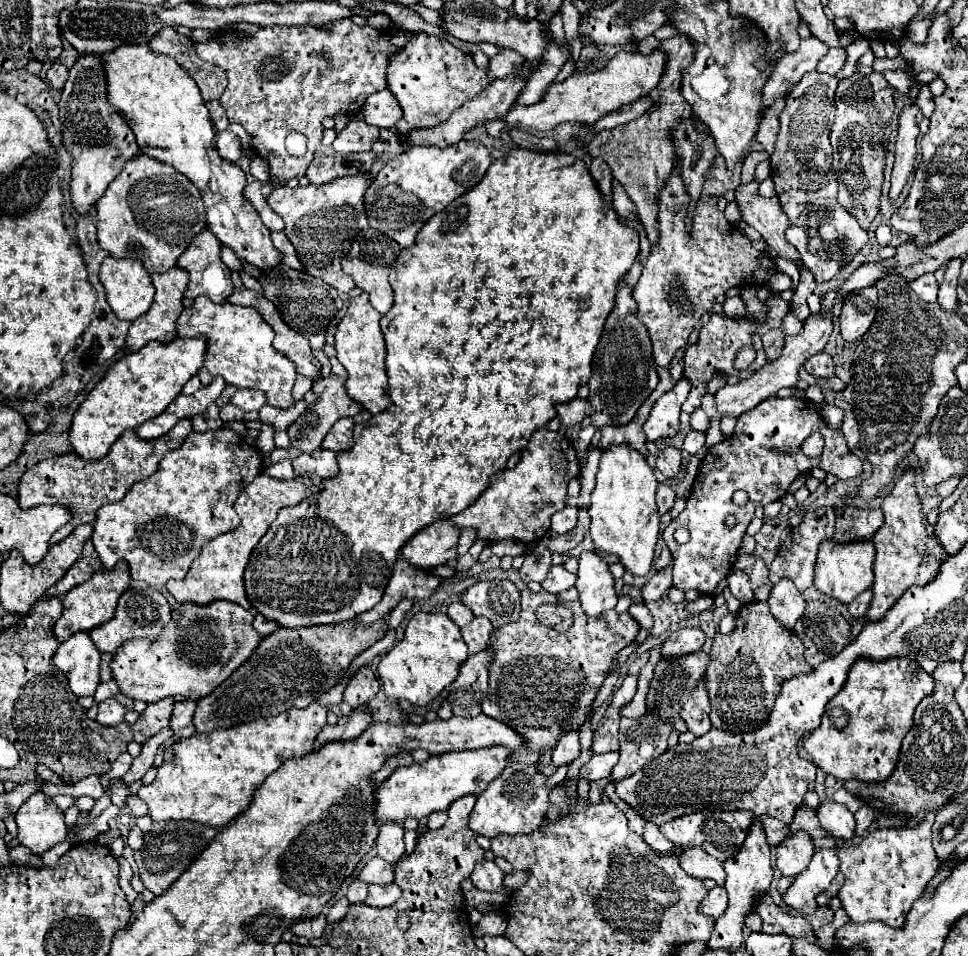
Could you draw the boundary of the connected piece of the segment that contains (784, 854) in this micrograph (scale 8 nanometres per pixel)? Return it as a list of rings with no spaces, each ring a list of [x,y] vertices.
[[[799,830],[799,832],[791,834],[789,838],[785,838],[777,846],[775,866],[779,868],[779,872],[783,876],[795,878],[809,866],[809,862],[813,858],[813,852],[815,852],[813,838],[809,836],[809,832]]]

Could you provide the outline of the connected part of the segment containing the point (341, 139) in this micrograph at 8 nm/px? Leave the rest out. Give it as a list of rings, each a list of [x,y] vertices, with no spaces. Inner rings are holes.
[[[351,120],[335,138],[333,148],[341,154],[353,154],[353,152],[365,152],[371,150],[371,146],[379,138],[379,128],[373,128],[361,120]]]

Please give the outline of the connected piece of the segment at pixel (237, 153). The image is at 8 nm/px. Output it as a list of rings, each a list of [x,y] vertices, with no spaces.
[[[223,130],[223,132],[217,134],[215,148],[217,148],[217,152],[221,154],[223,160],[237,162],[237,160],[241,158],[241,144],[239,144],[239,138],[237,138],[231,130]]]

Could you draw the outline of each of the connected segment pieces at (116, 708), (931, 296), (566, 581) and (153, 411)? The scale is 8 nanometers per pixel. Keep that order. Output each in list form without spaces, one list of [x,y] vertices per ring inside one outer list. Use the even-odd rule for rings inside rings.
[[[109,698],[99,704],[99,714],[97,714],[99,724],[117,726],[123,722],[123,716],[125,716],[125,708],[115,698]]]
[[[925,274],[925,276],[919,276],[917,280],[909,282],[909,288],[923,300],[923,302],[937,302],[937,280],[935,280],[935,274]]]
[[[551,566],[547,578],[541,582],[541,588],[549,594],[559,594],[575,586],[575,574],[567,572],[565,566]]]
[[[175,338],[169,344],[149,342],[139,352],[117,360],[73,416],[69,430],[73,452],[83,460],[101,460],[109,452],[111,444],[123,434],[123,430],[137,428],[145,420],[159,416],[173,402],[185,382],[199,372],[203,356],[205,340]]]

